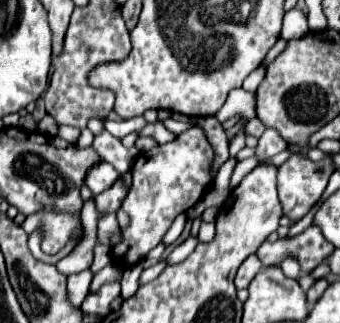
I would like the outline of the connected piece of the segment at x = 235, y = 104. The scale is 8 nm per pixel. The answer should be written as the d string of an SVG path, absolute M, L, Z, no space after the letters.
M237 88L233 92L229 92L225 104L221 106L221 110L215 114L215 118L219 122L225 122L227 118L241 114L241 118L255 118L255 94L245 92L243 88Z

